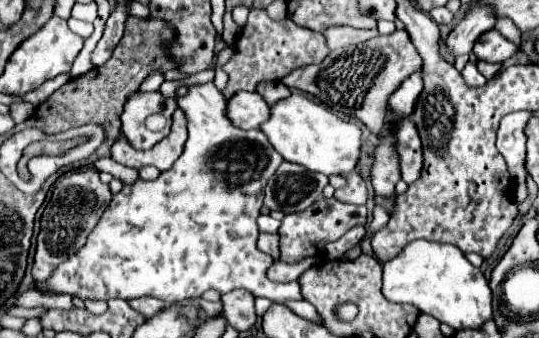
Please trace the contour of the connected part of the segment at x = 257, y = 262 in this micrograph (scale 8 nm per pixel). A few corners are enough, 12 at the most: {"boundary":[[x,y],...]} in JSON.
{"boundary":[[212,81],[172,169],[112,197],[40,293],[280,303],[256,247],[284,161]]}

